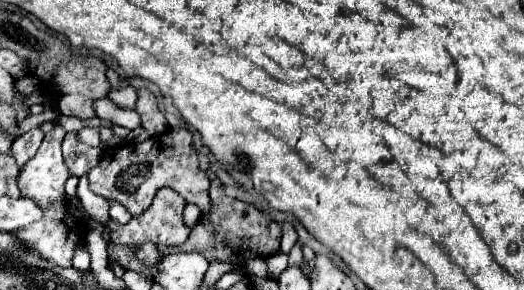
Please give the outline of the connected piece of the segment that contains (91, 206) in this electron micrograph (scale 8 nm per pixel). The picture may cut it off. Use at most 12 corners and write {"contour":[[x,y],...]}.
{"contour":[[79,178],[77,198],[93,220],[109,220],[107,200]]}

